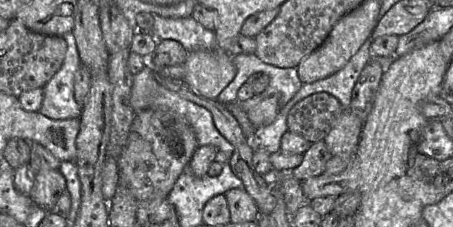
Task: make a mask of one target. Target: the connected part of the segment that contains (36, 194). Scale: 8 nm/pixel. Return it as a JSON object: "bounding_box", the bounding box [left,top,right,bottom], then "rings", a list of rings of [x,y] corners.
{"bounding_box":[30,170,66,211],"rings":[[[42,170],[36,174],[30,196],[38,206],[53,211],[66,185],[66,179],[59,170]]]}

